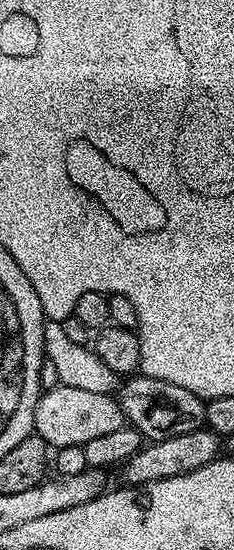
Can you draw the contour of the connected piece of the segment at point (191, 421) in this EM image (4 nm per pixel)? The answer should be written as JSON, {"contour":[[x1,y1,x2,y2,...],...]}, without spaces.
{"contour":[[131,376,121,382,116,393,118,406,124,411,127,422,137,433,142,434,147,442,172,439,172,435,188,435,188,431,196,431,206,425,206,401,192,395,185,387,176,387,176,383,168,383,155,377]]}

